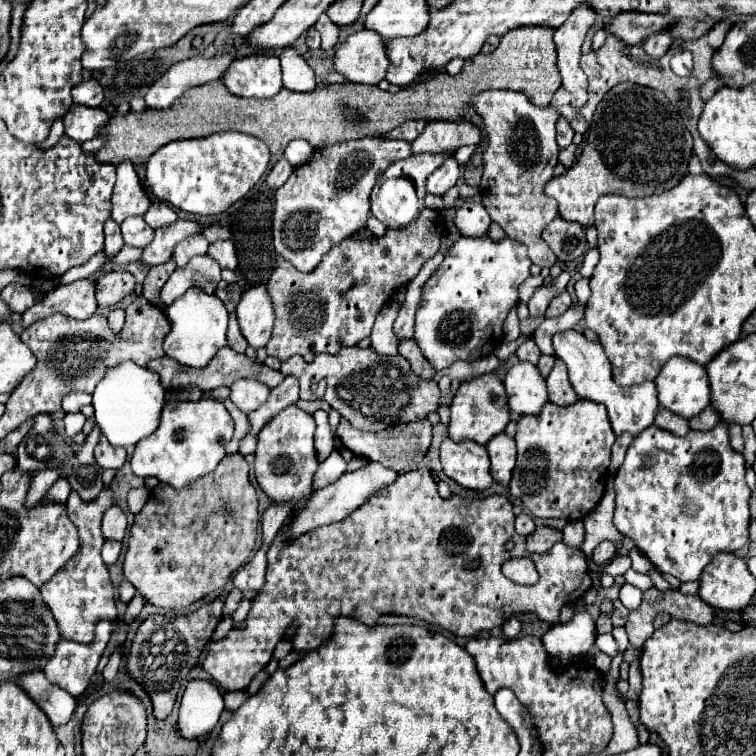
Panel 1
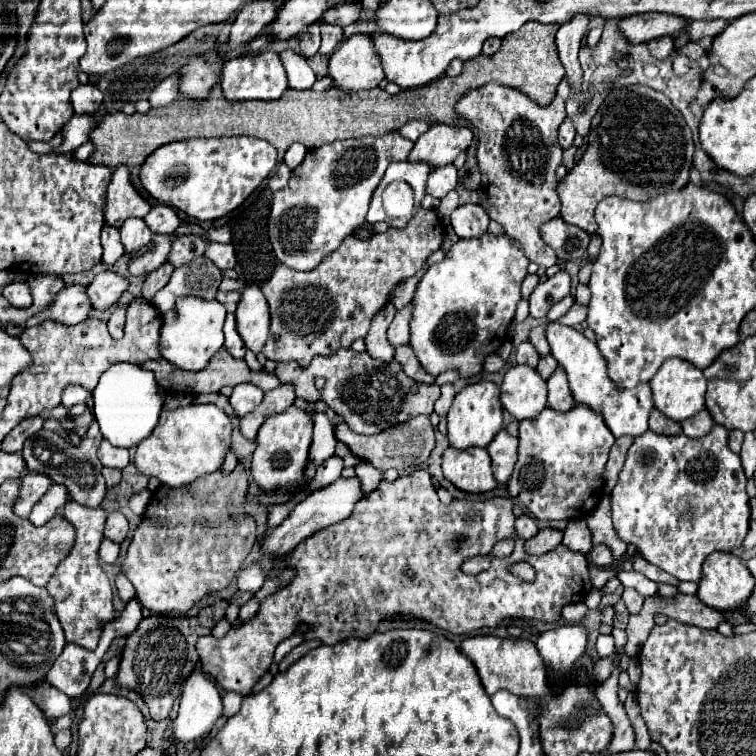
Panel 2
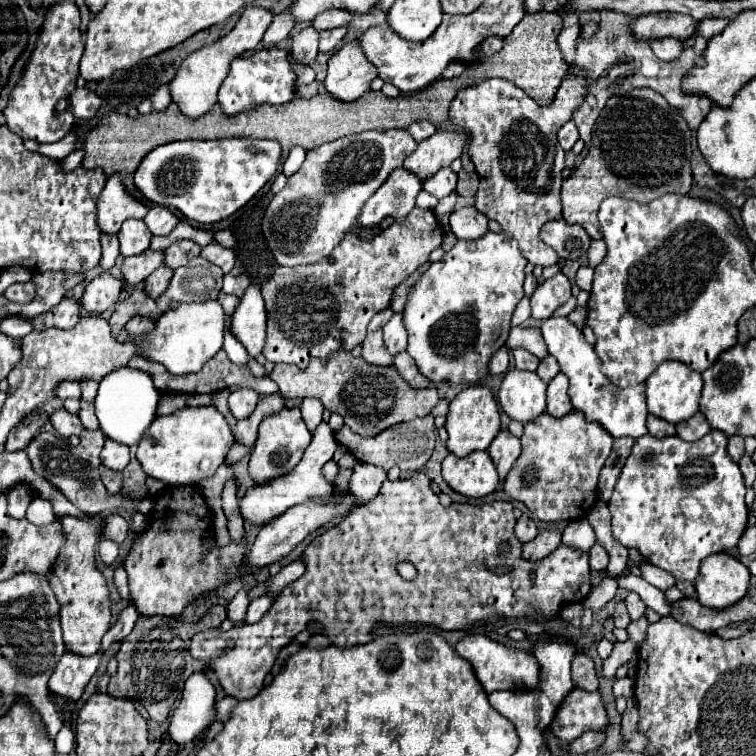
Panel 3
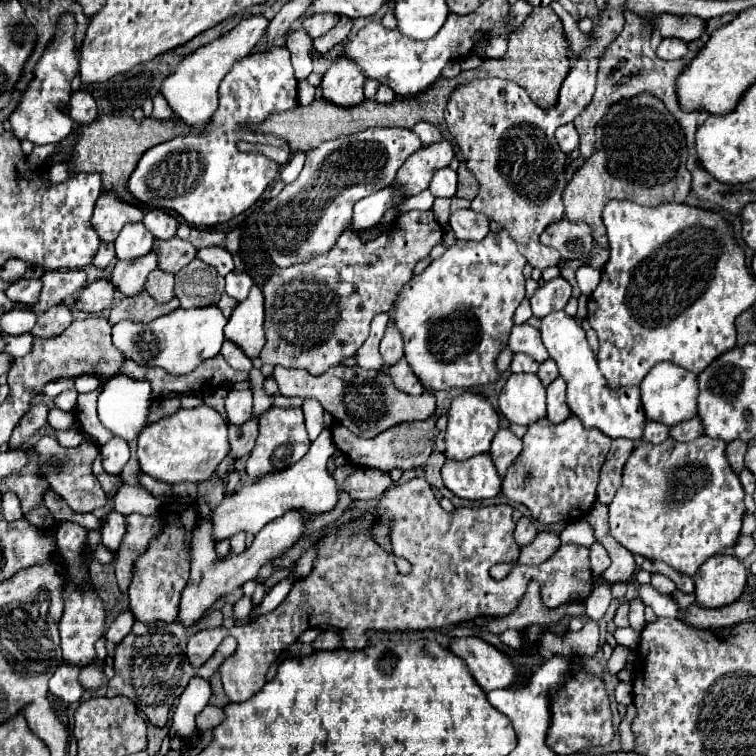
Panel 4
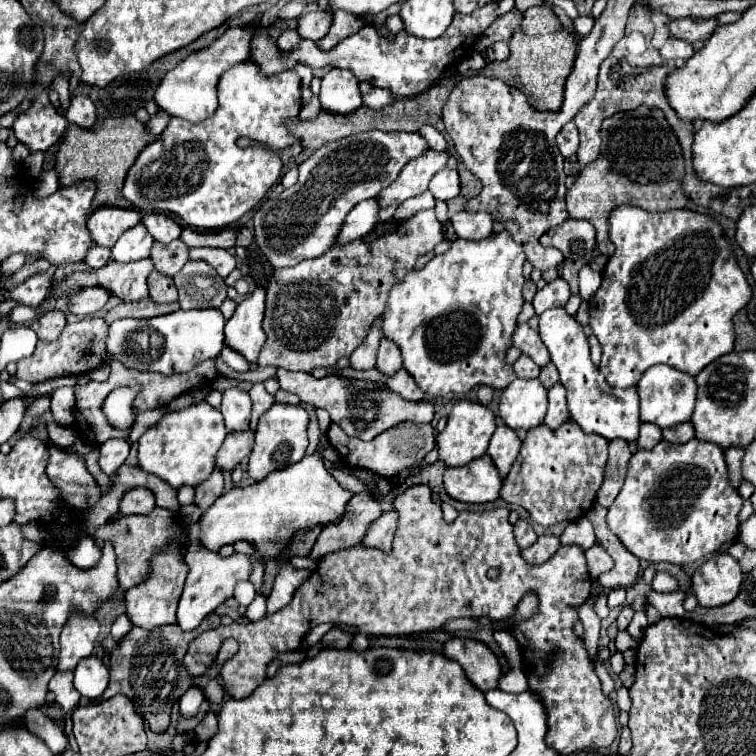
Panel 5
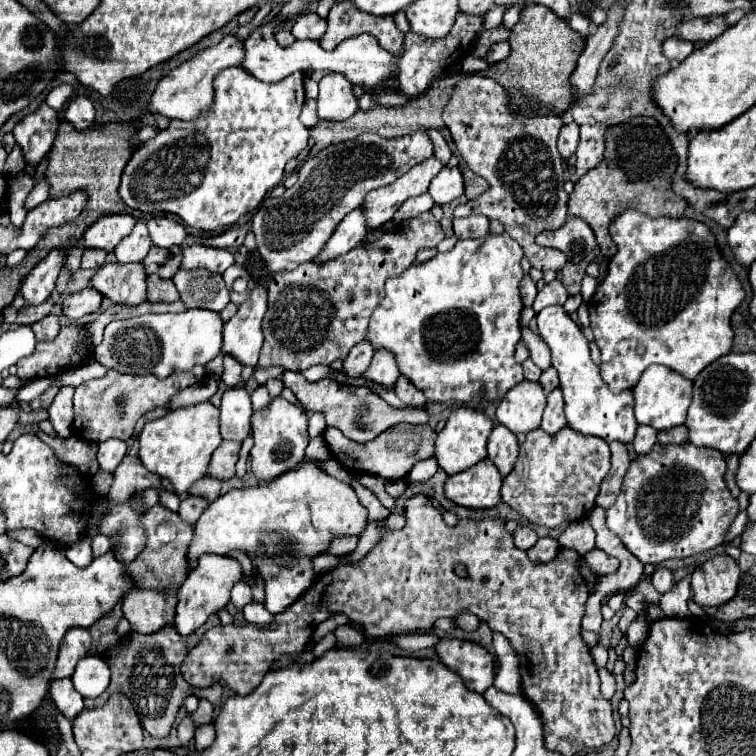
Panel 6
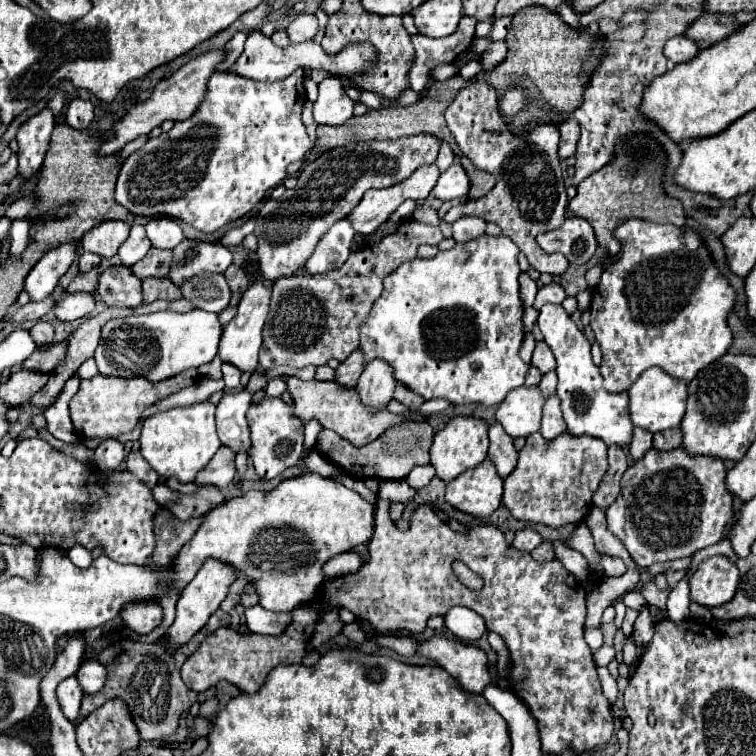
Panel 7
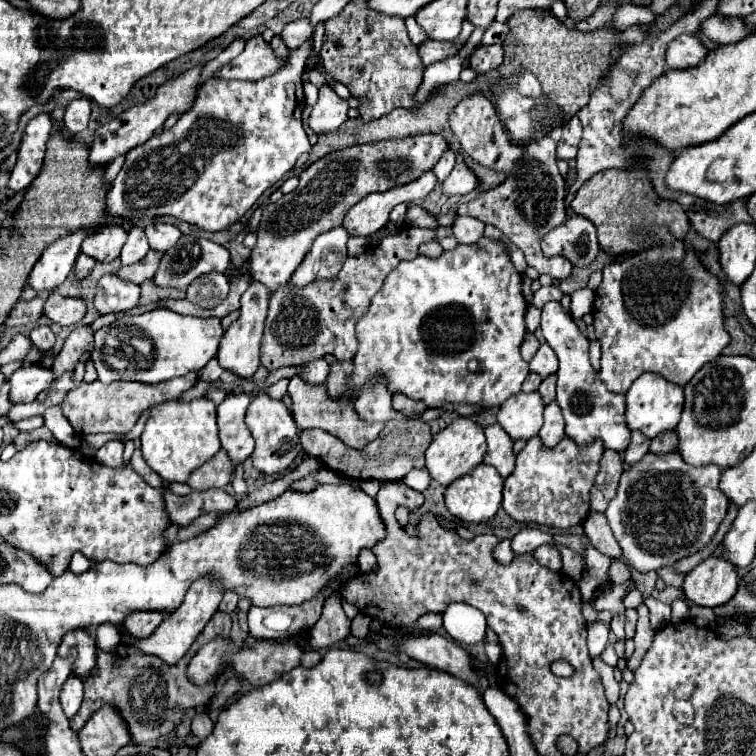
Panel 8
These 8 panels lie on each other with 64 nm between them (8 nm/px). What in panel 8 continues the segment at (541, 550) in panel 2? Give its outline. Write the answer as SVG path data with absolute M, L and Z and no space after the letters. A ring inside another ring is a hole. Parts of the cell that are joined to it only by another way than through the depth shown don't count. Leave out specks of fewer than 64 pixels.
M544 544L544 546L540 546L540 548L536 548L534 550L534 558L546 568L550 568L550 570L556 570L556 572L560 572L562 570L562 558L560 558L560 552L558 552L558 548L554 546L554 544Z

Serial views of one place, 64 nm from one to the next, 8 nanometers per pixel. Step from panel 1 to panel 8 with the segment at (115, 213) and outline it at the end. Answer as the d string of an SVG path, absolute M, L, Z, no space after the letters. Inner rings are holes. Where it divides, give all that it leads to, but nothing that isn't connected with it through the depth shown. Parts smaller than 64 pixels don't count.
M106 226L82 242L82 252L98 262L112 262L120 256L124 242L126 230L122 226Z

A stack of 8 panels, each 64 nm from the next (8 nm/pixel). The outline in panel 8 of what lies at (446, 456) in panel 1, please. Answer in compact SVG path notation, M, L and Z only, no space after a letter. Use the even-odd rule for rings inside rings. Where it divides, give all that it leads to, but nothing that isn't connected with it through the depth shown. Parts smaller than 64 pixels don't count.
M488 464L476 466L468 476L454 480L444 492L446 508L464 522L486 522L502 504L502 478Z

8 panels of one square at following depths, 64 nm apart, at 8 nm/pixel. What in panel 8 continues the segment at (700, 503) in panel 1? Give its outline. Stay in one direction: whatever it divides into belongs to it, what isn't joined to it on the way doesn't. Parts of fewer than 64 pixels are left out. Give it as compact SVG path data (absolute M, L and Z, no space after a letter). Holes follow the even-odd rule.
M648 452L638 464L624 470L620 476L618 492L614 500L608 504L606 518L608 524L612 526L614 538L622 548L626 564L638 572L650 572L662 566L672 566L674 562L692 556L704 546L708 546L728 512L728 498L718 488L720 474L722 470L716 468L714 464L696 468L686 464L682 456L678 456L676 452L668 452L668 454Z

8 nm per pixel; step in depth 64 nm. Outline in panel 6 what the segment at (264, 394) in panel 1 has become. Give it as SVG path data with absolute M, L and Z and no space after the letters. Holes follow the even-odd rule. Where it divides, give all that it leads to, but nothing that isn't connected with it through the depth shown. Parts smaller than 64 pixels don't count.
M228 388L220 404L220 436L224 440L244 442L250 434L252 402L244 388Z

